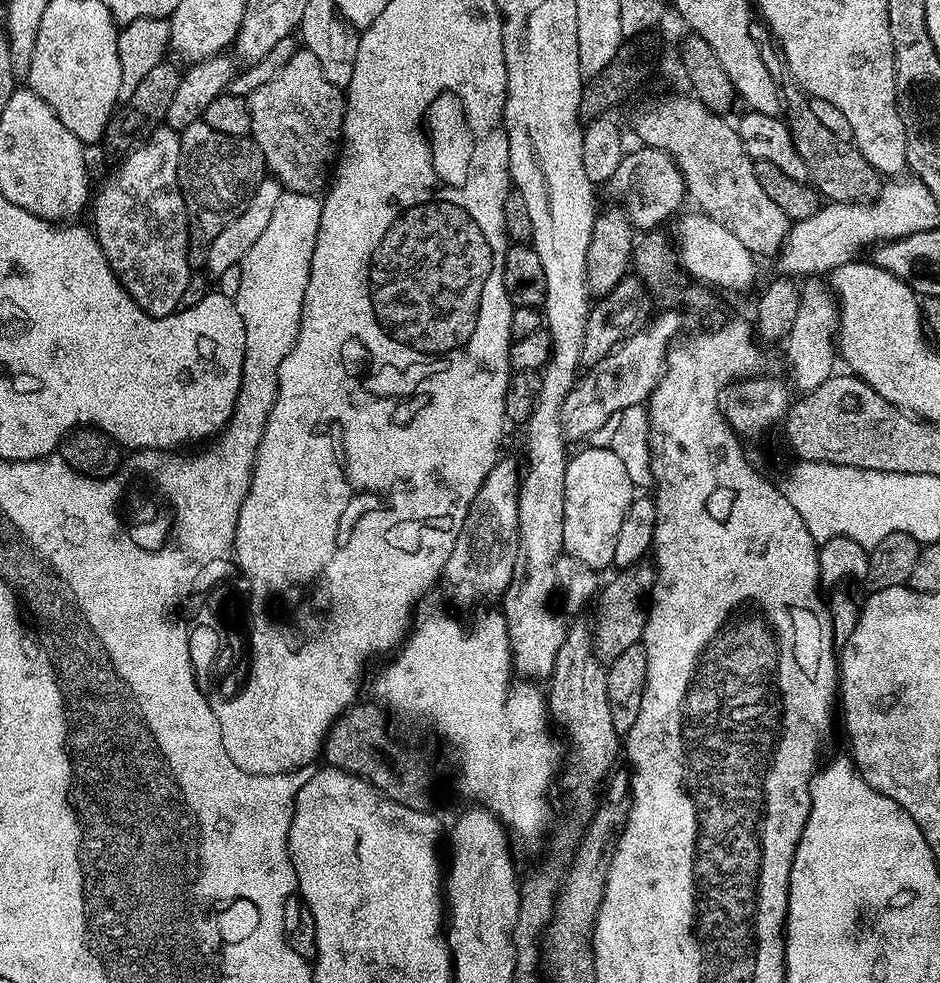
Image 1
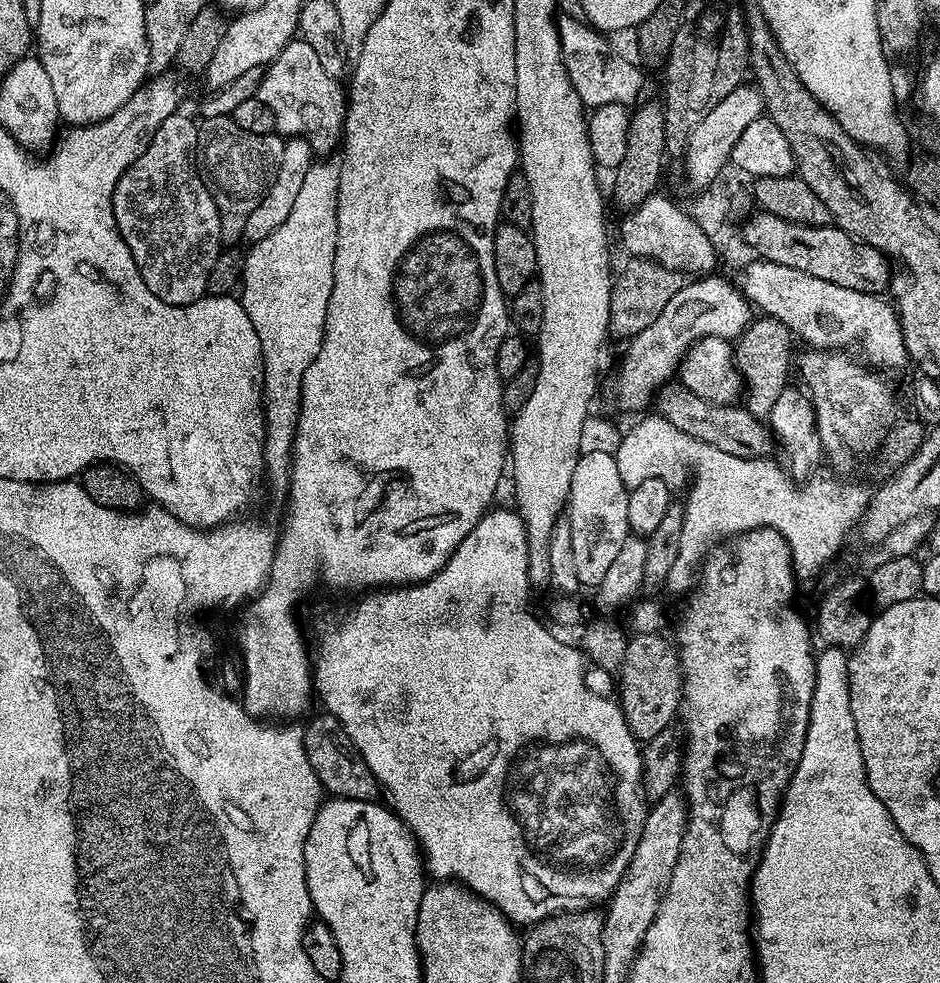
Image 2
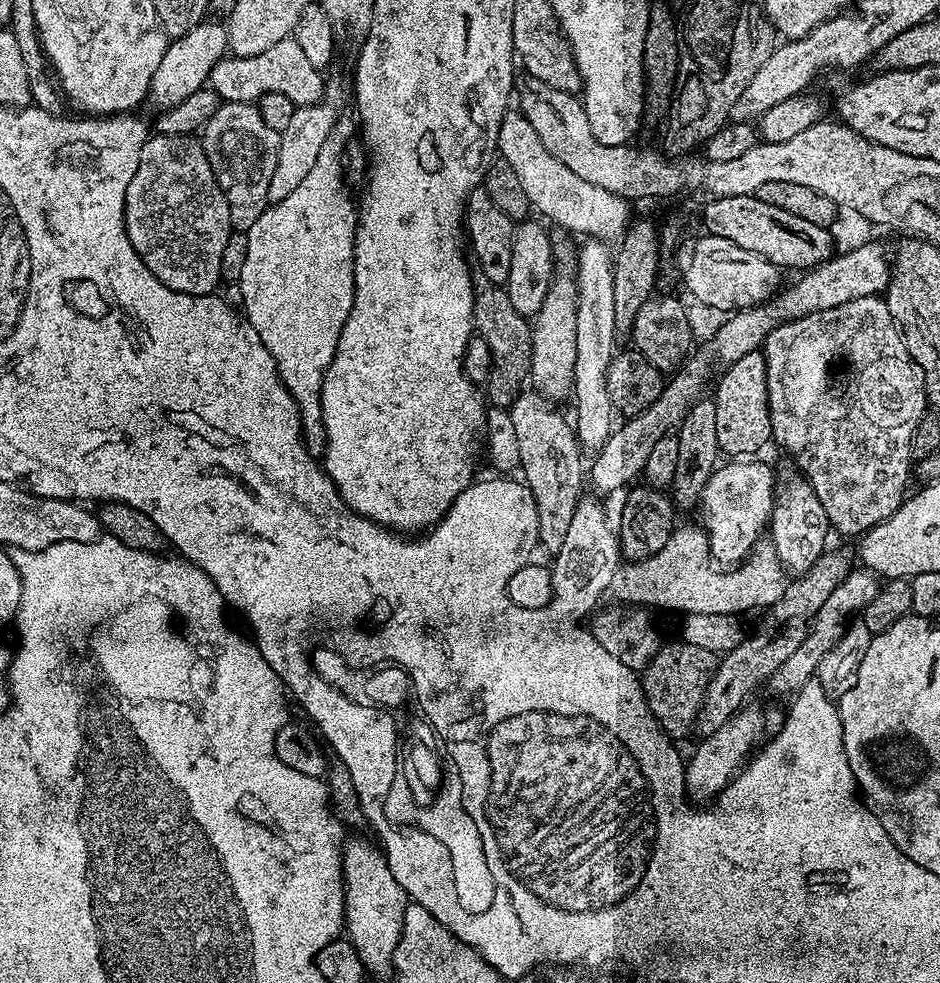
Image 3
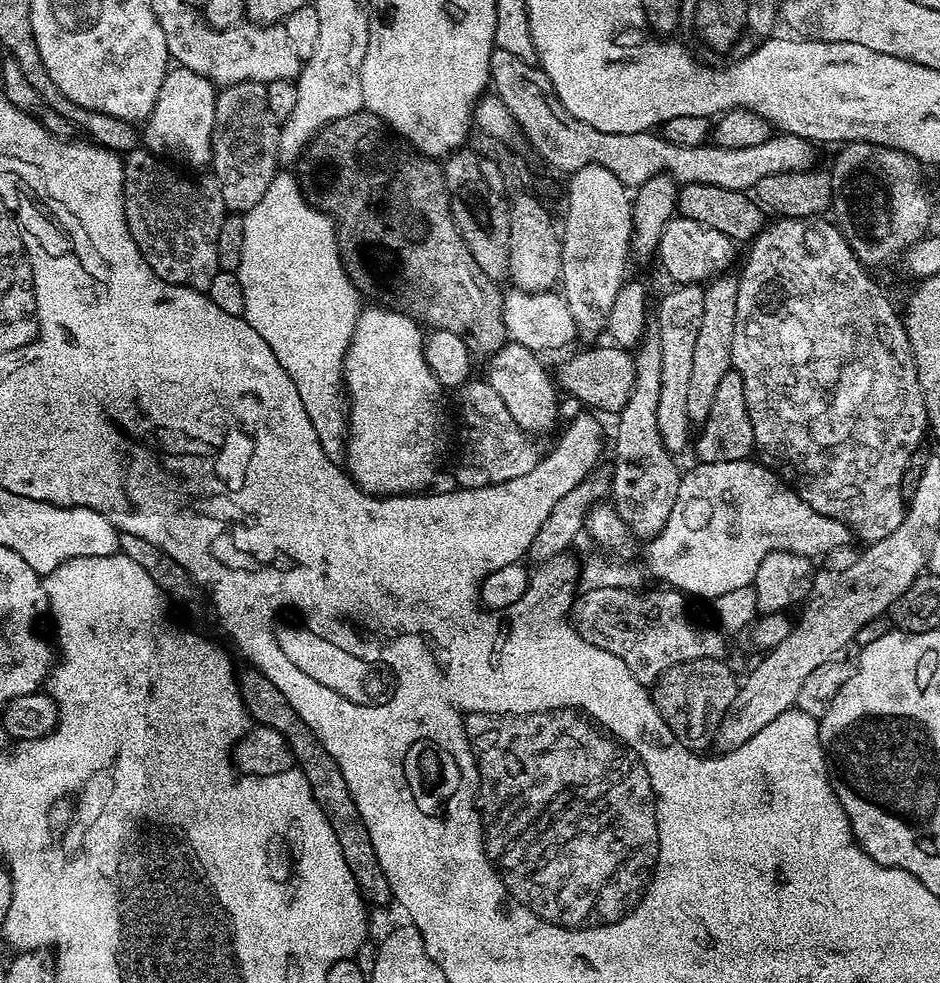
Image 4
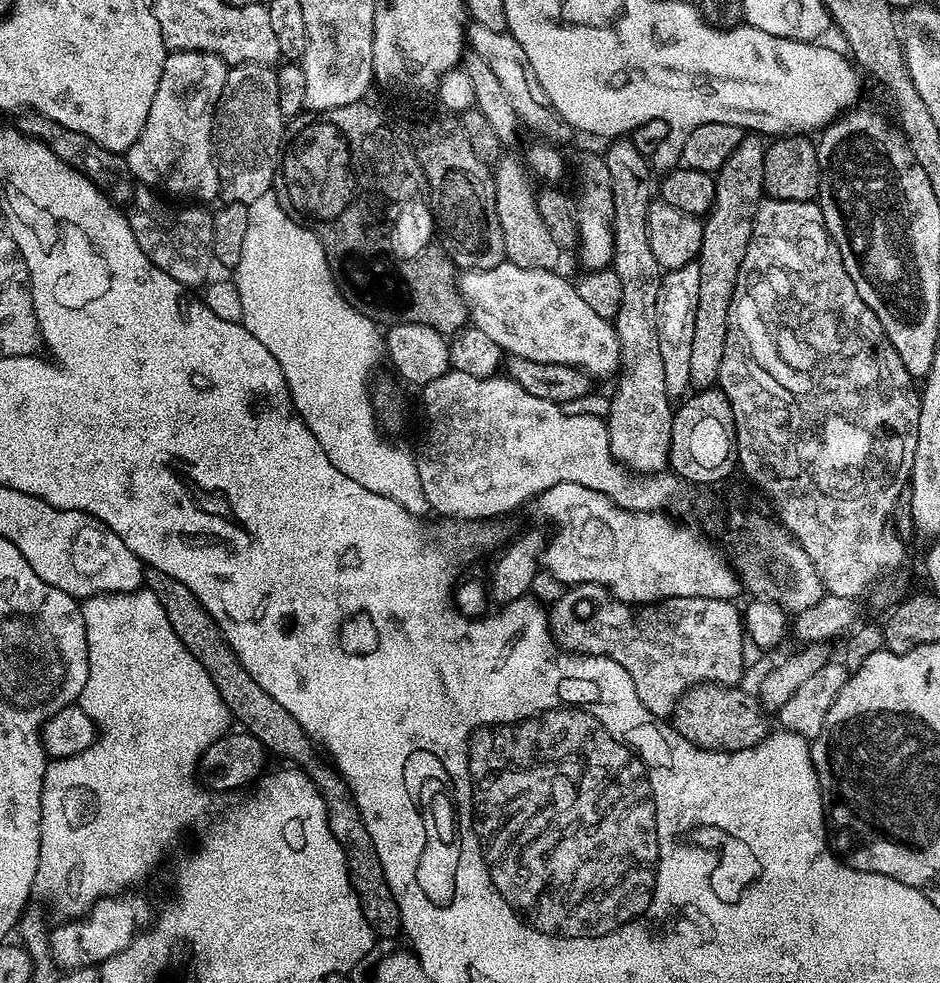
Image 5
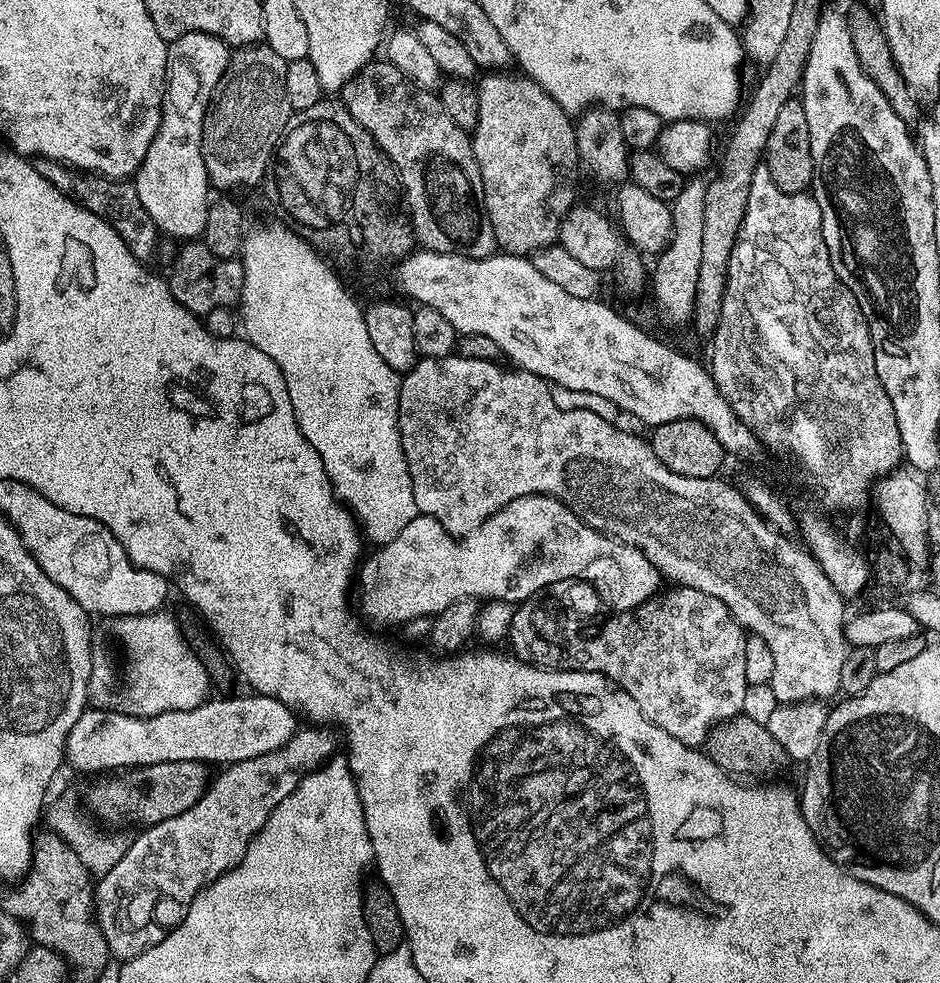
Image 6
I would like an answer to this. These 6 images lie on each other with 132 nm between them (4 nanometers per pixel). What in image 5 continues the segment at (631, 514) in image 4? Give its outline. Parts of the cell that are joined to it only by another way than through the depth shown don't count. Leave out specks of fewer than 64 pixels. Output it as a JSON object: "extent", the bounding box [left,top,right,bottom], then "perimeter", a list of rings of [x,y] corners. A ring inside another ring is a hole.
{"extent":[603,138,674,474],"perimeter":[[[616,138],[611,141],[612,144],[608,148],[608,152],[603,153],[606,162],[606,170],[610,170],[610,190],[614,194],[614,222],[612,223],[612,233],[614,234],[614,250],[612,251],[611,271],[618,274],[618,282],[622,284],[622,302],[618,306],[618,314],[614,321],[616,330],[616,341],[620,343],[620,363],[622,367],[619,369],[620,385],[616,388],[616,397],[611,397],[606,423],[608,426],[608,441],[610,442],[610,450],[612,457],[617,462],[624,465],[628,470],[636,474],[653,474],[663,473],[669,467],[668,451],[670,450],[670,438],[672,437],[672,413],[674,411],[673,401],[670,399],[666,390],[666,370],[662,370],[662,353],[658,347],[658,322],[656,315],[658,314],[658,290],[660,289],[660,277],[662,270],[658,266],[658,258],[654,258],[654,253],[650,251],[650,236],[648,234],[648,206],[654,200],[654,173],[649,167],[649,157],[645,153],[639,152],[633,146],[631,139]]]}

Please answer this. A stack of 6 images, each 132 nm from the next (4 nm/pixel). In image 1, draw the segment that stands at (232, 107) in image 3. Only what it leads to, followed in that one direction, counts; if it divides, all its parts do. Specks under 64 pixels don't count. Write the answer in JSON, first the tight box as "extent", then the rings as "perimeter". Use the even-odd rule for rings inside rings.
{"extent":[180,119,268,246],"perimeter":[[[203,119],[195,120],[189,128],[180,132],[180,155],[182,187],[187,196],[188,215],[192,219],[190,236],[195,243],[197,240],[200,246],[204,246],[209,240],[214,239],[230,221],[238,218],[238,214],[242,214],[244,205],[266,178],[268,163],[265,162],[262,150],[256,145],[255,140],[248,136],[222,134],[222,130],[214,130],[214,126],[205,124]]]}

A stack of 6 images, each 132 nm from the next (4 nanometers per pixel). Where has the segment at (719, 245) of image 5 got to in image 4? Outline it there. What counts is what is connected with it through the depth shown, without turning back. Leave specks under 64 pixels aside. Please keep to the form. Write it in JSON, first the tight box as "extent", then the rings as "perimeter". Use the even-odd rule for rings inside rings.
{"extent":[686,274,738,426],"perimeter":[[[721,274],[704,288],[702,326],[698,326],[698,339],[694,345],[694,363],[686,397],[686,414],[693,425],[702,426],[714,406],[714,393],[718,382],[732,368],[734,322],[738,314],[738,279],[732,274]]]}

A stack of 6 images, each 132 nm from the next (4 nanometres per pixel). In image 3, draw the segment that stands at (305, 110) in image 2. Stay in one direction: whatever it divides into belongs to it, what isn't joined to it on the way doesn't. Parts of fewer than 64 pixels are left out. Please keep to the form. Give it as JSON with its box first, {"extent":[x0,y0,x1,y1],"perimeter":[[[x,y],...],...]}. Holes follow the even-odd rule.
{"extent":[210,38,326,106],"perimeter":[[[289,38],[270,46],[270,50],[266,50],[263,54],[254,54],[253,56],[225,55],[224,59],[218,61],[214,66],[210,77],[210,87],[217,97],[224,102],[229,100],[256,102],[261,96],[273,92],[274,94],[286,94],[286,98],[290,98],[290,102],[299,106],[320,103],[326,92],[326,80],[320,76],[323,76],[321,69],[310,66],[310,61],[306,59],[306,54],[298,47],[296,39]]]}

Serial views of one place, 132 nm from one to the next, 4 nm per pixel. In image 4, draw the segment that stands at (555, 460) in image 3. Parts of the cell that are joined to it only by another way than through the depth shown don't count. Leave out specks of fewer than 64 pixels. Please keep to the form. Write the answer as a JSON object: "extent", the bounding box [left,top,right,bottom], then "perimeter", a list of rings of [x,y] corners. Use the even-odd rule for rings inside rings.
{"extent":[486,342,561,434],"perimeter":[[[509,342],[500,347],[494,355],[487,357],[486,364],[492,369],[486,373],[488,384],[506,402],[506,410],[510,410],[510,418],[521,430],[529,434],[548,432],[555,426],[556,420],[561,419],[558,403],[557,385],[548,377],[544,364],[539,355],[531,352],[526,346]]]}

